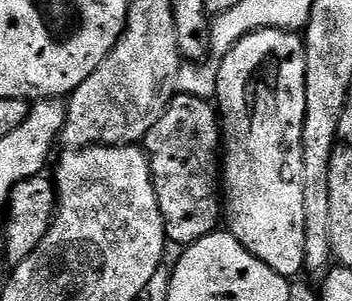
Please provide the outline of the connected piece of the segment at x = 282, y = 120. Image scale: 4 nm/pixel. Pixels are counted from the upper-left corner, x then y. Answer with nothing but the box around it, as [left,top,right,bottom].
[216,28,307,278]

